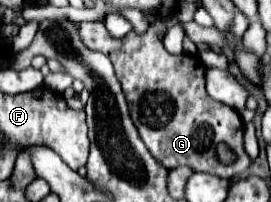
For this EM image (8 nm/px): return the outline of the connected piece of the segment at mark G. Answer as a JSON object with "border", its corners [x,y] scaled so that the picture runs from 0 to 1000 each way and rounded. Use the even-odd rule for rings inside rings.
{"border":[[[572,94],[528,173],[483,153],[454,193],[424,193],[365,104],[284,114],[284,163],[299,173],[299,203],[314,203],[314,233],[373,252],[410,292],[469,490],[483,589],[542,738],[594,817],[624,837],[697,817],[720,847],[779,856],[823,886],[897,866],[926,817],[926,777],[897,738],[889,569],[860,530],[823,520],[764,470],[756,322],[727,282],[631,272],[601,233],[594,173],[609,153],[609,114]],[[808,708],[838,708],[875,757],[882,787],[860,817],[823,817],[801,797],[793,728]]]}

